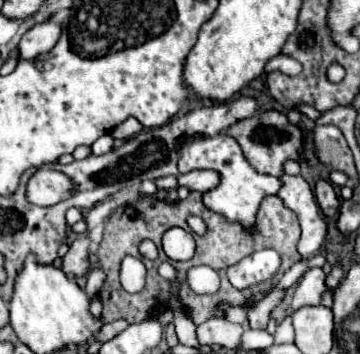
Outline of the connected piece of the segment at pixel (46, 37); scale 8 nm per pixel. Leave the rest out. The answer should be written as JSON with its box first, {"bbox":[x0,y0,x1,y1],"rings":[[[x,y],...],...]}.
{"bbox":[19,21,61,59],"rings":[[[43,21],[35,25],[31,31],[27,31],[19,43],[21,59],[37,59],[39,55],[47,53],[55,47],[61,35],[61,25],[53,21]]]}

